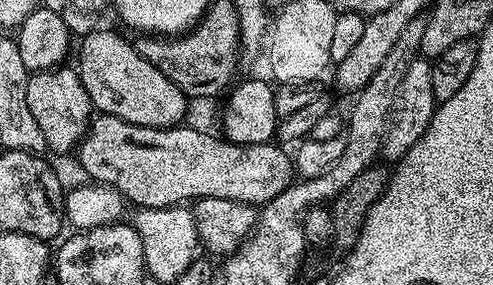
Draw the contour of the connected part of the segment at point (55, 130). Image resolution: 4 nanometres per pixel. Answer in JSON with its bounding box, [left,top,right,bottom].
[27,66,93,155]

